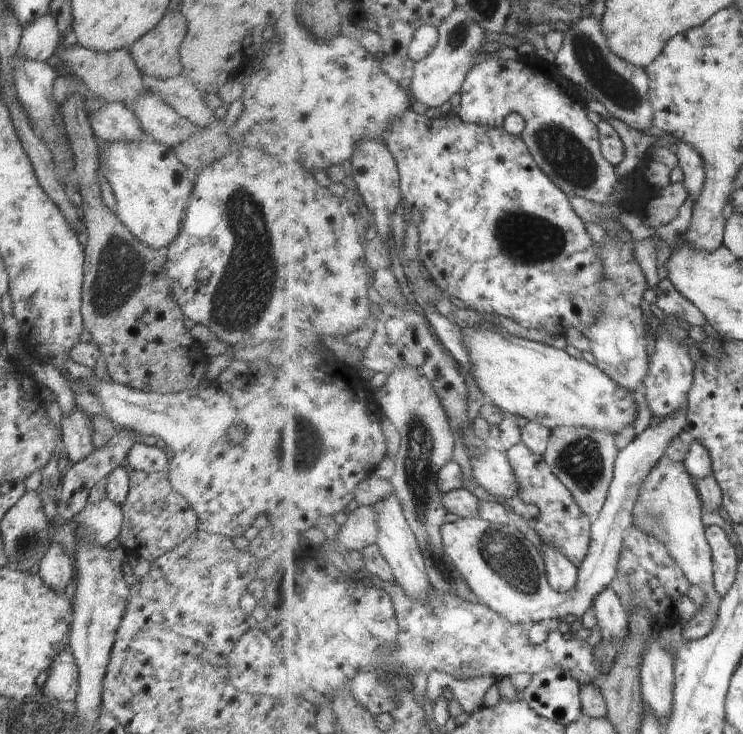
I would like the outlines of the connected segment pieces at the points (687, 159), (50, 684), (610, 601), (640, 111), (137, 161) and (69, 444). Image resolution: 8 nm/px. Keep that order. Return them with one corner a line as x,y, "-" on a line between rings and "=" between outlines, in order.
681,142
677,146
679,146
679,164
685,173
685,178
682,182
688,187
689,196
694,200
694,208
702,193
705,192
708,177
705,160
693,145
=
68,647
54,659
48,671
45,685
38,692
59,701
74,701
79,687
79,668
=
608,587
596,597
595,609
598,624
601,627
604,641
624,644
632,630
630,613
626,610
616,589
=
595,14
583,18
580,22
565,31
563,49
557,54
564,76
583,87
591,98
598,99
615,118
628,126
644,132
644,129
654,125
655,110
650,100
651,78
644,67
622,58
613,51
609,36
605,31
604,18
=
152,136
141,143
117,141
105,144
99,162
104,163
104,178
110,183
117,202
115,216
142,244
165,251
181,231
187,200
193,189
189,170
171,148
156,142
=
75,408
68,415
62,415
60,424
67,460
73,464
84,460
95,449
91,418
84,411

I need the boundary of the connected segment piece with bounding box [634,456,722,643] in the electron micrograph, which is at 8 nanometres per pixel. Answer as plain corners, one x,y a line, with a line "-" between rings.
668,456
660,460
644,482
634,507
635,526
665,543
671,555
681,563
690,582
706,592
706,602
700,607
702,610
697,612
689,624
683,625
686,643
700,641
713,632
722,602
722,596
715,587
713,547
707,537
708,526
702,522
705,508
696,480
685,465
685,461
675,461

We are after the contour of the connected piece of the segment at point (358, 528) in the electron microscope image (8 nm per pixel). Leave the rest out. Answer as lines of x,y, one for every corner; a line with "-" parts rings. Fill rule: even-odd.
359,505
343,526
341,539
346,549
363,552
365,548
379,542
379,512
375,505

